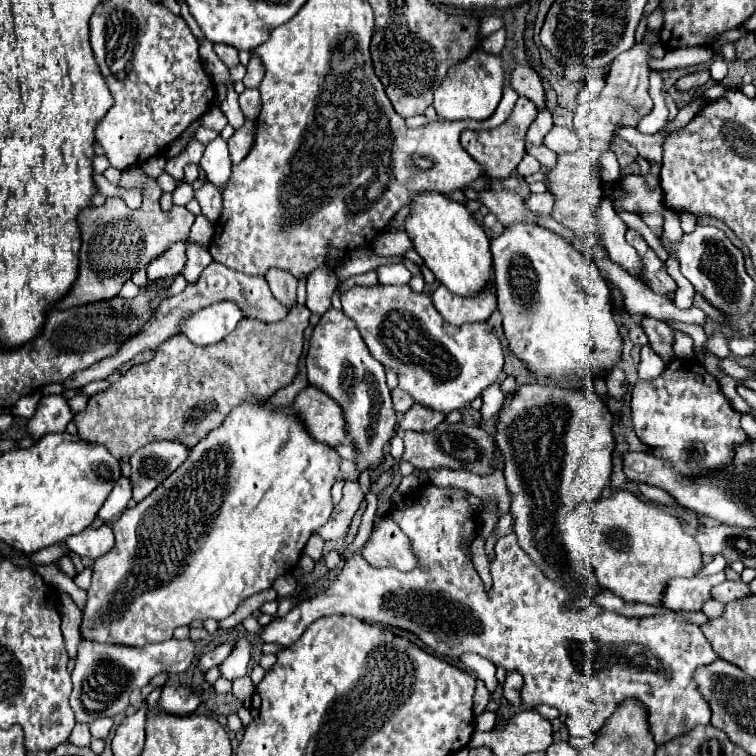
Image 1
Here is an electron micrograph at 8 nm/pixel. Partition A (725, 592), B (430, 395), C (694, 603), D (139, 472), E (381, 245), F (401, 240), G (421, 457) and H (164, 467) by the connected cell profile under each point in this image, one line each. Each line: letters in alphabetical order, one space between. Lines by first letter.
A
B
C
D H
E F
G

